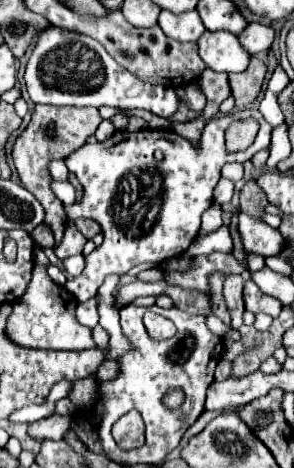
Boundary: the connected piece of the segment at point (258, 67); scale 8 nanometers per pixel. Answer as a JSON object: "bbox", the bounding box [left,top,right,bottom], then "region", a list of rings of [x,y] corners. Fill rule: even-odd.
{"bbox":[228,56,266,110],"region":[[[252,56],[250,66],[244,72],[228,76],[236,110],[244,110],[248,104],[252,104],[256,100],[256,96],[260,94],[262,82],[264,82],[264,74],[266,74],[264,62],[260,62],[258,58]]]}

